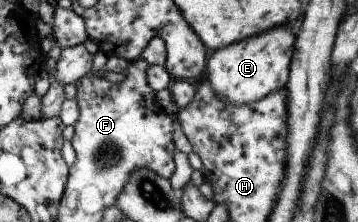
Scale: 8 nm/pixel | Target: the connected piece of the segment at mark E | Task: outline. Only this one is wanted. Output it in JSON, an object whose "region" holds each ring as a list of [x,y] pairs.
{"region":[[[276,27],[248,41],[212,51],[208,57],[206,79],[217,96],[226,98],[232,105],[252,104],[287,84],[289,65],[293,53],[292,35],[288,27]]]}

